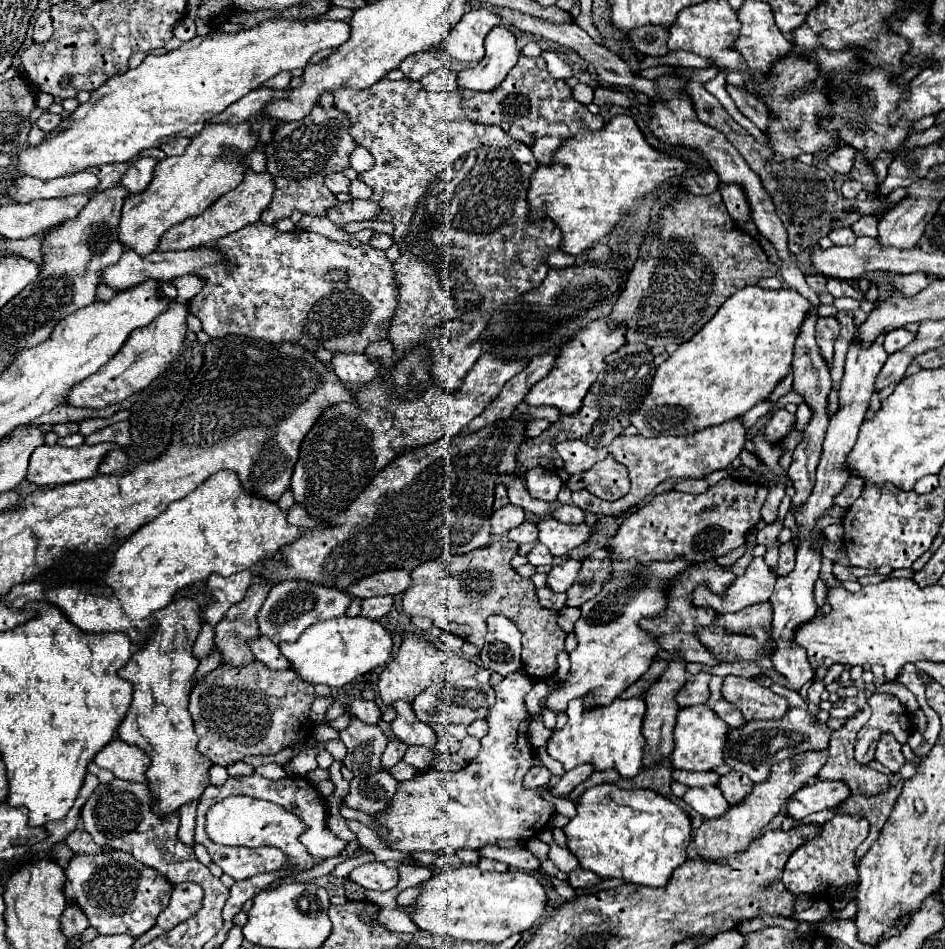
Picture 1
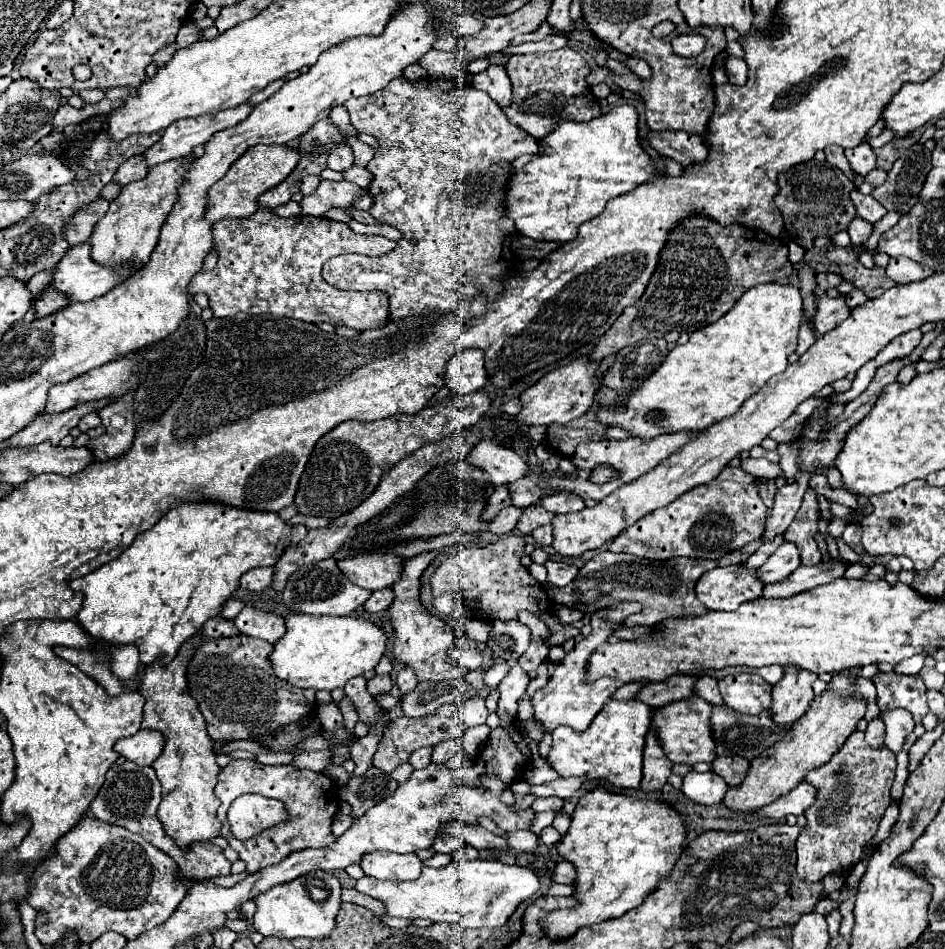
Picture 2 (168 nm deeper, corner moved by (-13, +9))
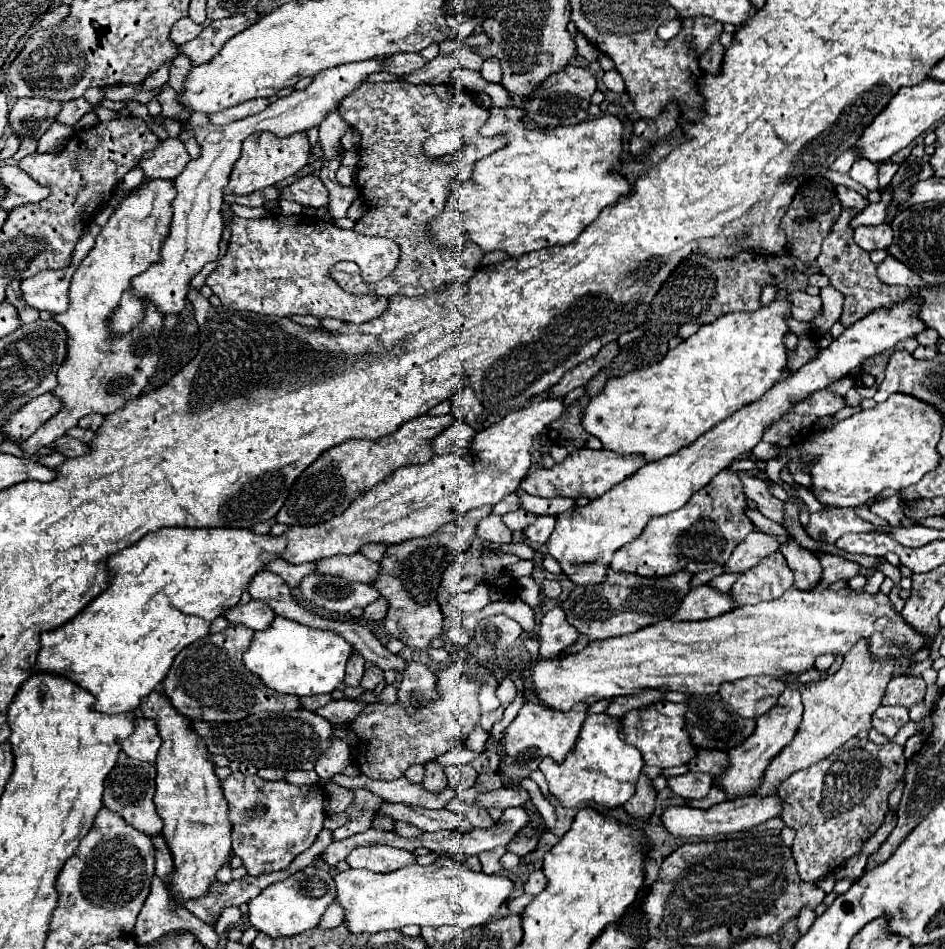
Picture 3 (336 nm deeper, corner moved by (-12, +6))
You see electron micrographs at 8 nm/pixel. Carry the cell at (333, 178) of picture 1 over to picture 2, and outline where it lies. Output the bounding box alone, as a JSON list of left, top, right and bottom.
[327,145,353,173]

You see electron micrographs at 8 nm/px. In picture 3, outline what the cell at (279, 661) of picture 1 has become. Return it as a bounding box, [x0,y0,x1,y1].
[224,600,276,630]

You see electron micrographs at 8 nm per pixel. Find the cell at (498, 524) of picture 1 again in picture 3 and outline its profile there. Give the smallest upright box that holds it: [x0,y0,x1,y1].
[476,516,512,544]

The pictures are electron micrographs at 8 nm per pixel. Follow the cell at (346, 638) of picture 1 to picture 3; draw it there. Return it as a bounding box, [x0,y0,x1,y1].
[242,616,354,696]

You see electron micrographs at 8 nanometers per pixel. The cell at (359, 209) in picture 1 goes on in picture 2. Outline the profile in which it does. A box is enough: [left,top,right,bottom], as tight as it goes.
[301,179,363,217]

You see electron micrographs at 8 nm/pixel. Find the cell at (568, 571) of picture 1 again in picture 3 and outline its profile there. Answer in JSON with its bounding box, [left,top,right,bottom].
[542,580,562,600]

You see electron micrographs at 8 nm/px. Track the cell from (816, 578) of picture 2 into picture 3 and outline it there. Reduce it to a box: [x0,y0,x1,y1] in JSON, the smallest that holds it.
[816,554,860,590]

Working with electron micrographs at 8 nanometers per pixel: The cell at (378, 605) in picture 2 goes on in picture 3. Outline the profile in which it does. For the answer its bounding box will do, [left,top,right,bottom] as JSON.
[364,598,388,622]

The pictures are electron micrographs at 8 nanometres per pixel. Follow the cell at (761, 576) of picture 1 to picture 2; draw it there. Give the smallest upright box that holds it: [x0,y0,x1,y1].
[695,565,763,611]

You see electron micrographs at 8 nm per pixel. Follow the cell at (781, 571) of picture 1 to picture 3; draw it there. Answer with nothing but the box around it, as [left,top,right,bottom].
[730,552,794,608]

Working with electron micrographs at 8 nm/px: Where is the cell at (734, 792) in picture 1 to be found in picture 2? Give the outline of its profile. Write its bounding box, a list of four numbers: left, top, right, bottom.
[713,757,749,787]

